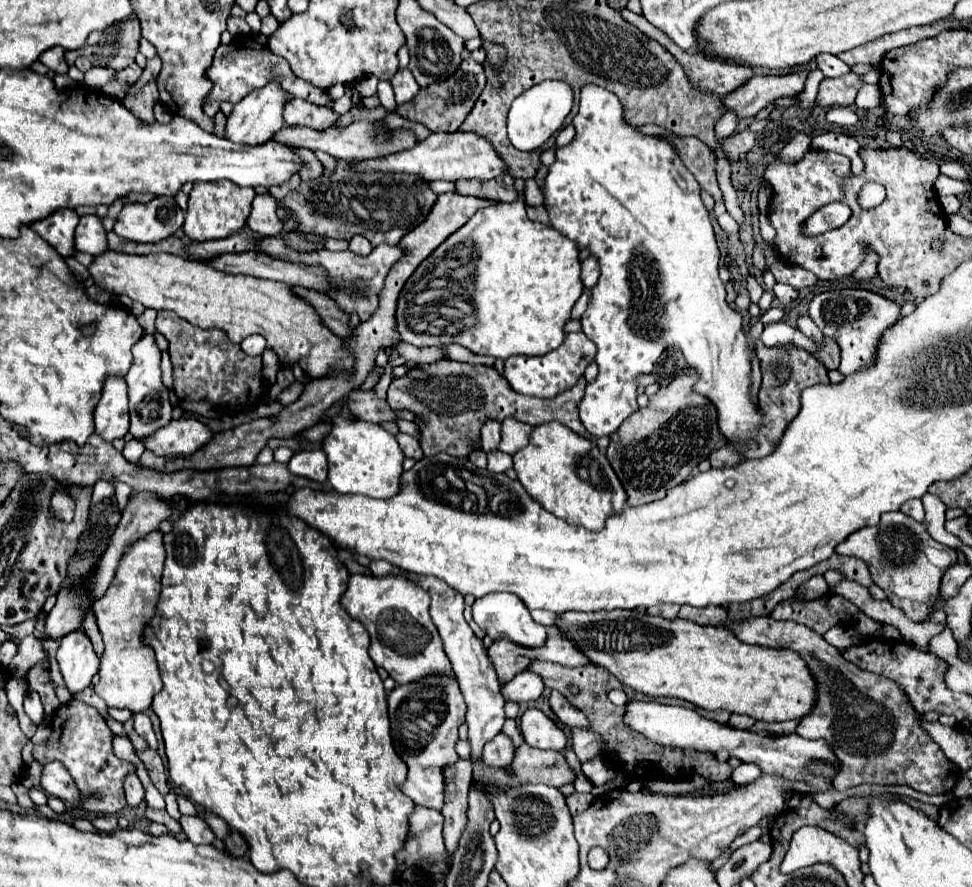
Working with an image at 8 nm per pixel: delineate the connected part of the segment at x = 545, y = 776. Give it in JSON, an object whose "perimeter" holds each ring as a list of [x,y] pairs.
{"perimeter":[[[521,744],[517,748],[515,760],[509,768],[515,774],[515,780],[511,784],[543,782],[561,788],[563,784],[573,782],[575,778],[561,752],[539,750],[539,748],[531,748],[529,744]]]}

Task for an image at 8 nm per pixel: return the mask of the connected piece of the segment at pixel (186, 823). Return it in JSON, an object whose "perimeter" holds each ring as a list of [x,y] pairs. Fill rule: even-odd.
{"perimeter":[[[181,816],[179,824],[183,826],[183,832],[187,834],[187,838],[191,842],[195,842],[195,844],[213,844],[215,842],[215,834],[205,824],[205,820],[201,820],[197,816]]]}

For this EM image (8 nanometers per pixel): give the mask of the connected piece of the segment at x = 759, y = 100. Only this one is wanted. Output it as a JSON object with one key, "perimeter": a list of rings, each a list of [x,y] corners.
{"perimeter":[[[799,70],[787,76],[753,76],[741,88],[725,96],[723,104],[727,110],[733,108],[739,118],[749,118],[777,98],[797,96],[805,86],[807,76],[807,70]]]}

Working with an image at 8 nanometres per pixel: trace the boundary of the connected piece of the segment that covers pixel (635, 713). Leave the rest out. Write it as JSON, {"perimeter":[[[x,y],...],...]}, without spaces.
{"perimeter":[[[629,702],[625,712],[625,724],[633,728],[635,732],[643,734],[647,740],[663,746],[675,746],[675,748],[693,748],[699,752],[713,752],[727,750],[731,756],[739,758],[741,762],[753,762],[761,768],[761,772],[767,774],[779,774],[791,780],[803,780],[805,778],[805,766],[811,760],[829,760],[837,764],[837,758],[833,756],[829,744],[825,740],[807,740],[799,734],[789,736],[763,736],[751,730],[737,730],[727,724],[707,720],[699,716],[695,710],[681,708],[681,706],[665,706],[659,702]]]}

